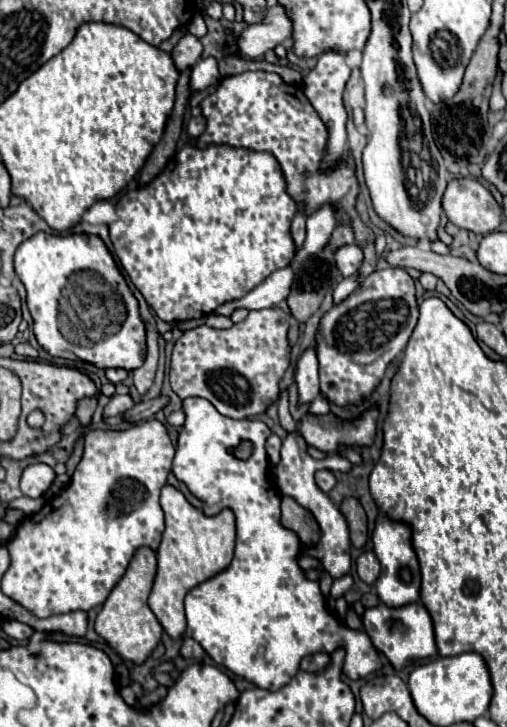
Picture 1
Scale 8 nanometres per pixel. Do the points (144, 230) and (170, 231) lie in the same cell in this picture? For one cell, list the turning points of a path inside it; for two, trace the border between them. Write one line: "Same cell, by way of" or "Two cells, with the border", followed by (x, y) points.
Same cell, by way of (147, 223)

